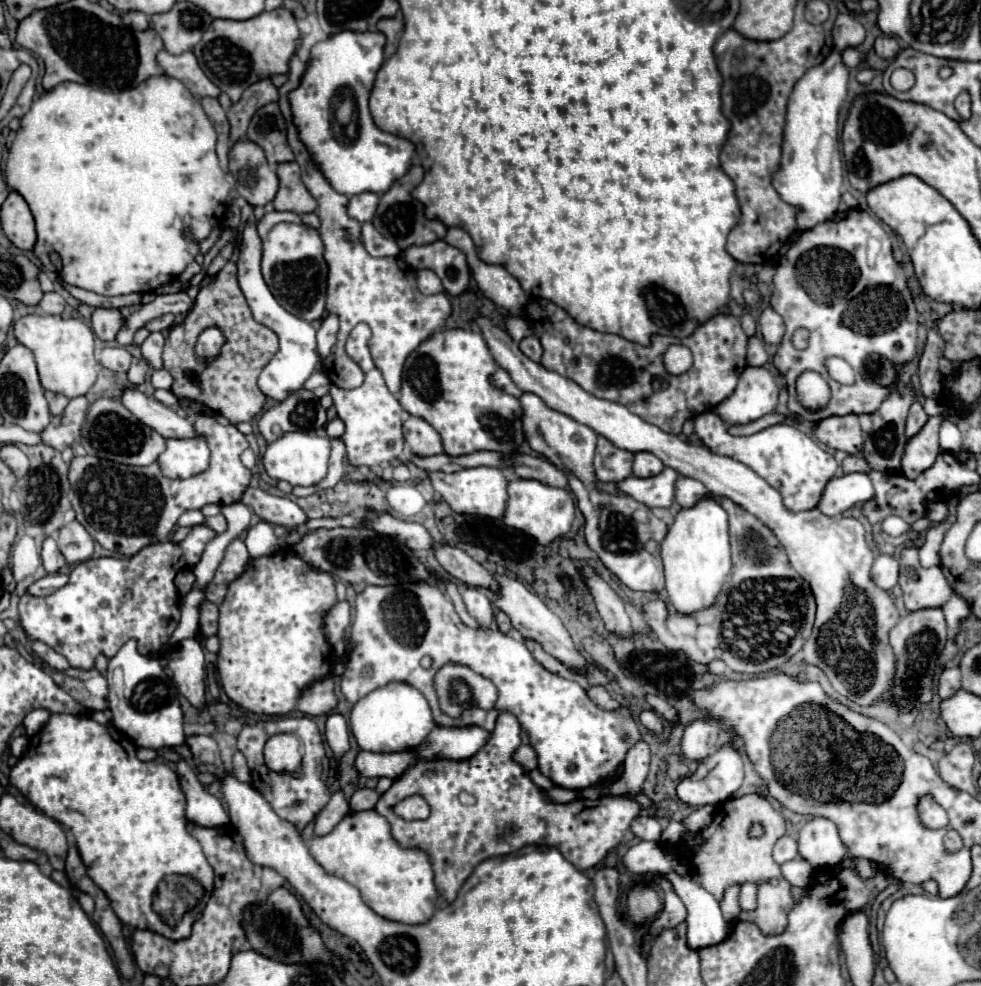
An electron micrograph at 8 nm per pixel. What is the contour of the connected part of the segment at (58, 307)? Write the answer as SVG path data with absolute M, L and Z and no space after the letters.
M46 292L44 298L40 300L40 308L42 308L46 314L62 314L64 306L66 306L64 298L62 298L60 294L56 294L56 292Z

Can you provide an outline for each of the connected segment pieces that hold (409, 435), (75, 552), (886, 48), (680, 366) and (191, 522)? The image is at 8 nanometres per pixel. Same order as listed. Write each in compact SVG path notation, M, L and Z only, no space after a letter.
M410 416L404 422L404 438L412 452L418 456L434 456L442 452L440 434L422 418Z
M74 520L74 522L60 528L58 548L70 564L78 564L78 562L84 562L92 556L94 540L86 532L86 528Z
M884 34L884 36L876 38L874 50L876 50L876 54L880 58L894 58L898 54L898 50L900 50L900 44L898 44L898 40L894 36L886 36Z
M670 346L664 354L664 368L674 376L684 374L692 366L692 352L686 346Z
M190 510L190 512L184 512L178 520L178 526L196 526L196 524L202 524L204 522L204 516L200 510Z

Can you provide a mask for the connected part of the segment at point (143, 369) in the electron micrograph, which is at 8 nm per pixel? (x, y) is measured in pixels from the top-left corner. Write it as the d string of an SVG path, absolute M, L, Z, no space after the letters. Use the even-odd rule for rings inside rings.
M134 358L134 360L132 360L132 366L130 366L130 370L128 370L130 382L132 382L132 384L144 382L144 376L146 376L148 368L150 368L150 366L148 366L148 362L146 362L144 358Z

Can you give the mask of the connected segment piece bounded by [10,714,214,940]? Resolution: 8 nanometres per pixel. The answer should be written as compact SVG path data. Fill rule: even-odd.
M52 714L48 726L30 736L24 756L20 756L16 766L10 770L10 784L38 810L70 830L88 868L88 876L106 892L112 910L124 924L140 930L152 930L172 940L180 940L190 934L192 922L201 916L214 889L214 872L206 862L200 844L186 830L186 800L178 774L170 766L156 760L140 762L136 758L136 746L114 726L102 726L86 714ZM98 862L104 862L104 868L96 868ZM168 874L186 874L204 884L204 896L183 916L176 928L168 928L152 908L158 884Z

